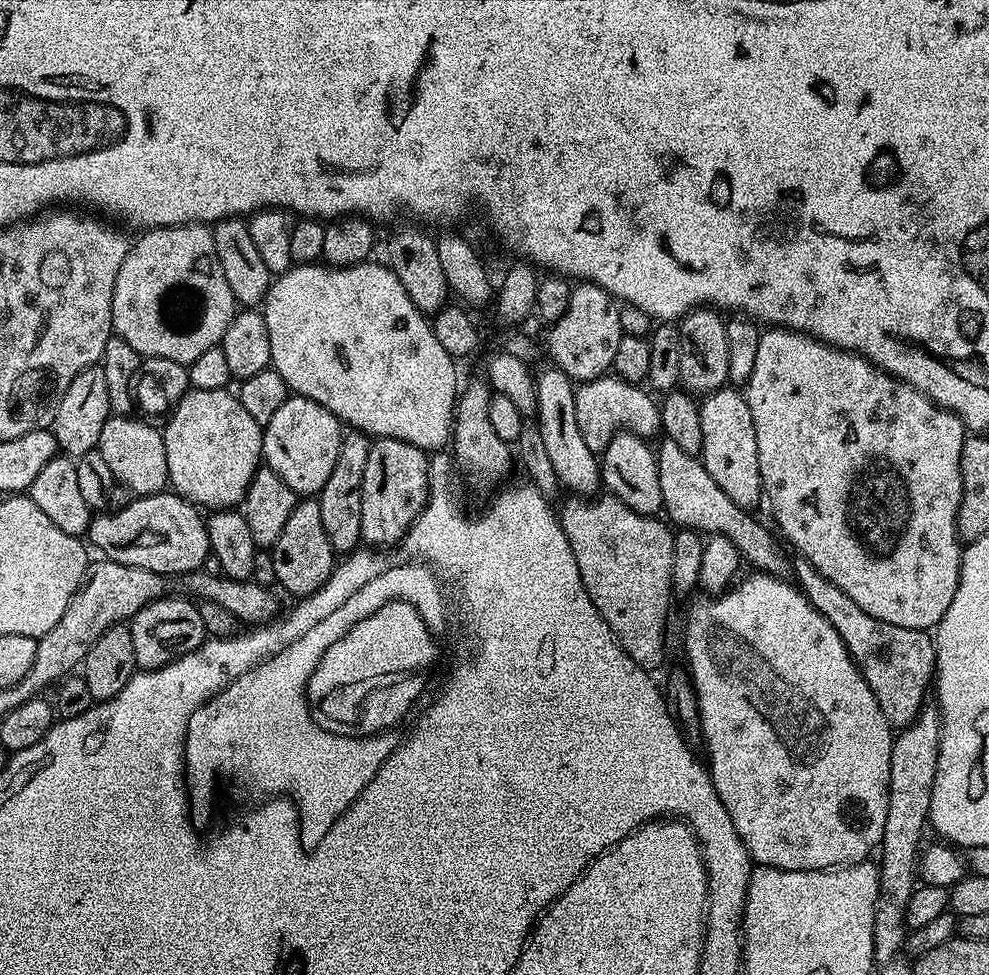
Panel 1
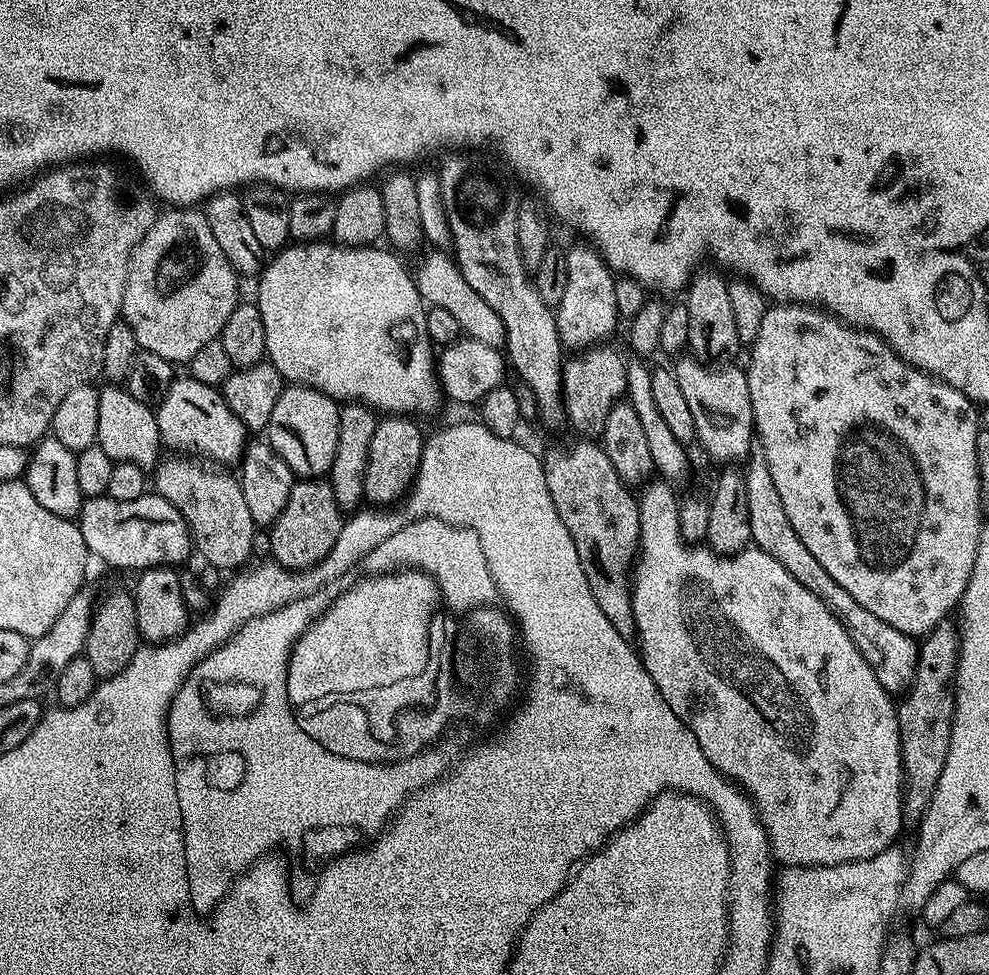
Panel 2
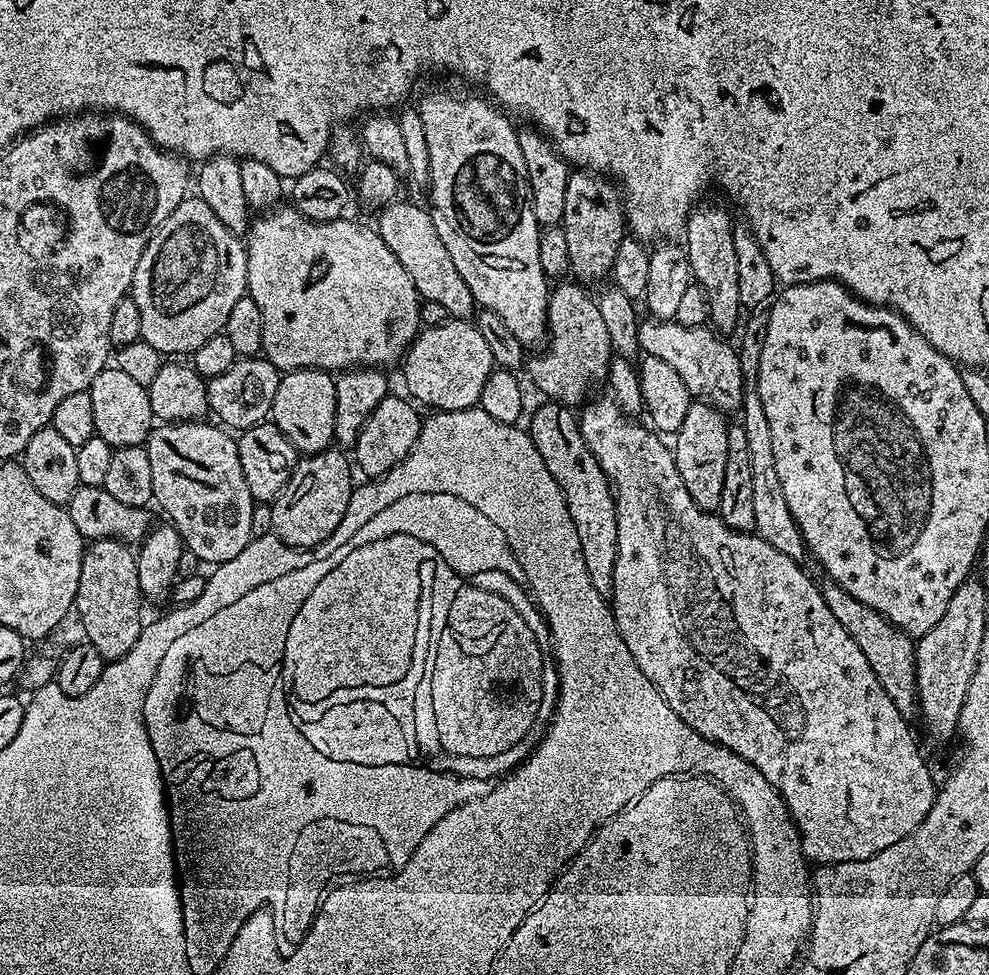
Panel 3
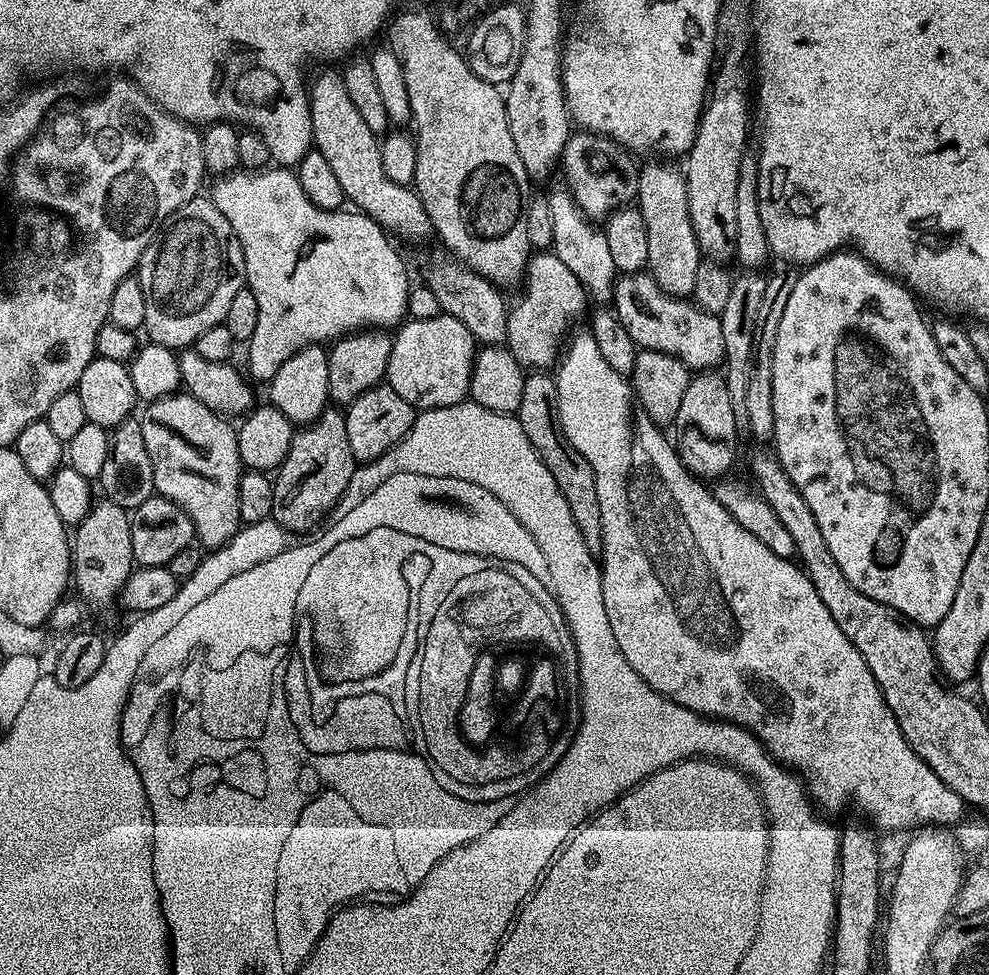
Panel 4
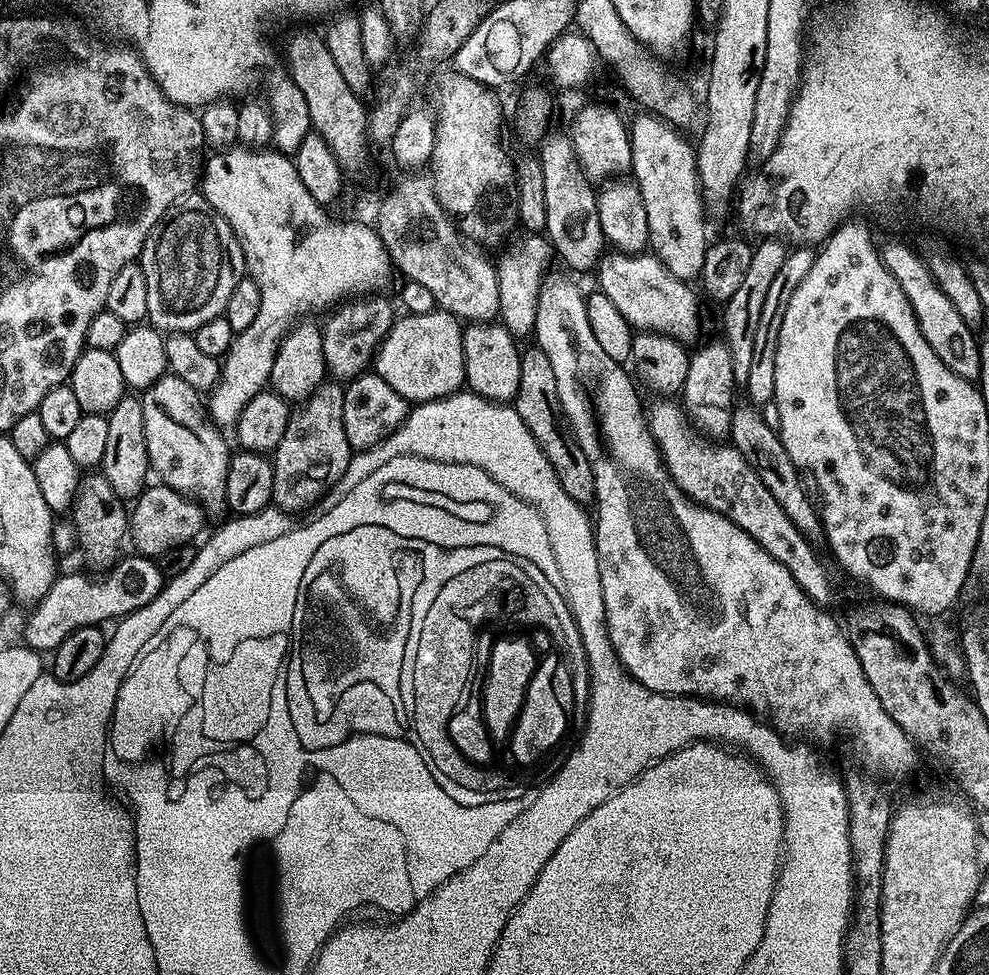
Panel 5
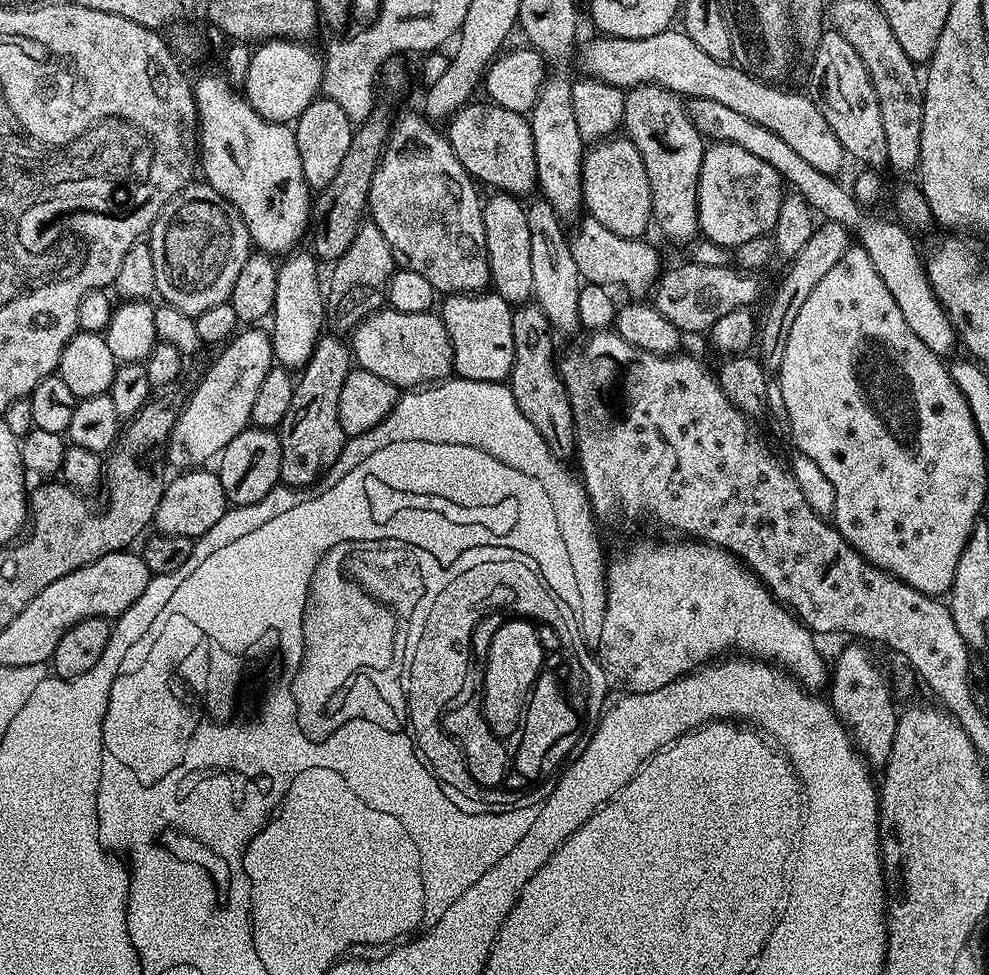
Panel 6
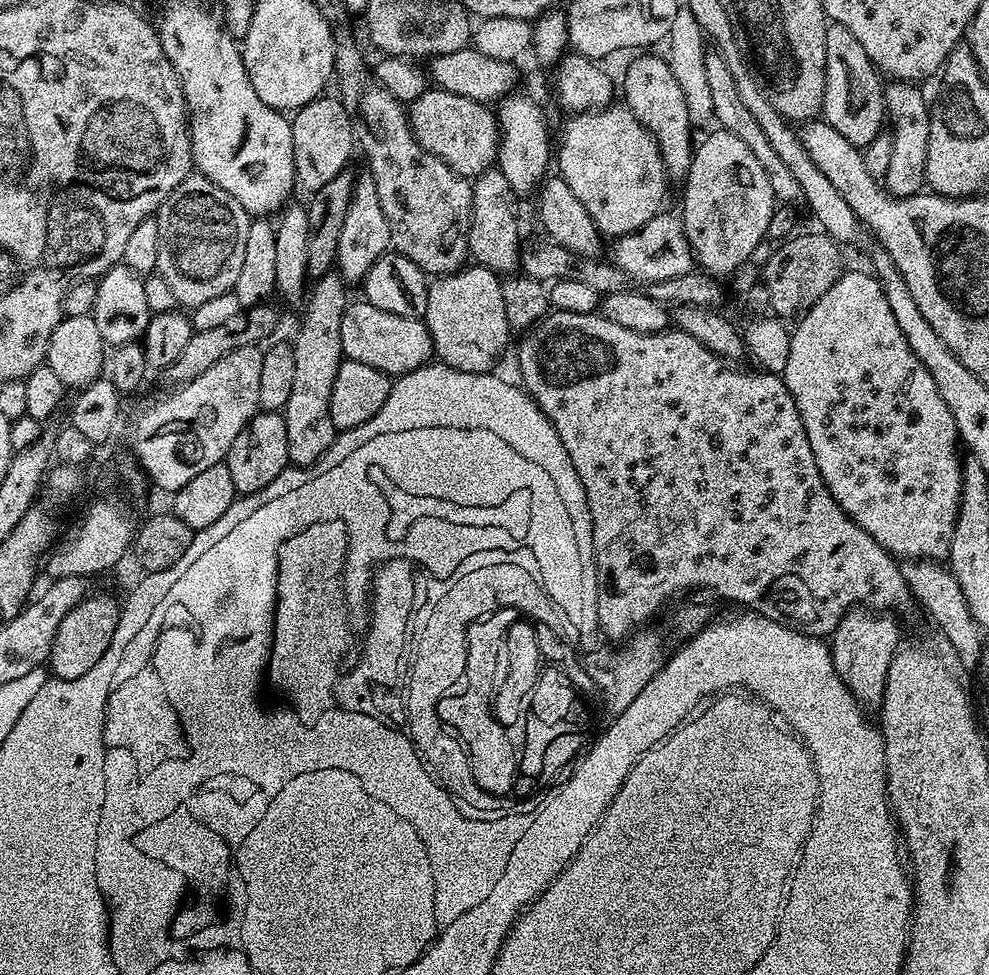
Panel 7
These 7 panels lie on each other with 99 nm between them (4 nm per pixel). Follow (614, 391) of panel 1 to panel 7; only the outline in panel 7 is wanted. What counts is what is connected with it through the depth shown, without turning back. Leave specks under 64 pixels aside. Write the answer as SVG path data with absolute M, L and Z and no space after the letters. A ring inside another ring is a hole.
M493 166L475 177L472 184L472 215L468 217L468 250L477 265L497 274L512 274L520 262L522 235L516 221L516 192L506 182L506 174Z

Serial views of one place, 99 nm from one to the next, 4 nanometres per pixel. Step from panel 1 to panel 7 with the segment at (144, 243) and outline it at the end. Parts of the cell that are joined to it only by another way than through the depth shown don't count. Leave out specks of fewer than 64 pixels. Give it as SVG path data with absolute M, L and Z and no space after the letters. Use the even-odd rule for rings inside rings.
M193 174L164 199L154 218L158 222L156 272L166 278L177 305L191 310L232 290L234 282L238 282L250 223L238 198L230 198L210 178Z

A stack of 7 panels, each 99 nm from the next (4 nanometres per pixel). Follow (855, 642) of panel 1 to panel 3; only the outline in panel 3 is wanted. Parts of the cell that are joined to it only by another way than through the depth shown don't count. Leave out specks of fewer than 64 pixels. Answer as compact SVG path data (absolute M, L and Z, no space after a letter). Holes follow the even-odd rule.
M755 313L742 336L741 344L738 344L740 353L740 369L742 370L744 380L744 396L743 406L740 407L738 413L738 423L746 430L746 438L750 441L750 462L753 464L751 486L752 486L752 504L754 506L754 532L755 535L761 536L766 542L770 542L770 546L774 546L774 550L779 550L781 554L786 554L790 558L803 561L806 556L806 545L804 538L800 533L798 522L794 522L794 514L790 514L790 506L786 506L786 494L782 491L782 482L778 479L778 470L774 467L774 441L770 434L770 422L766 419L766 409L762 406L762 400L758 396L757 376L758 365L761 362L762 343L765 342L765 328L768 325L768 317L765 313Z

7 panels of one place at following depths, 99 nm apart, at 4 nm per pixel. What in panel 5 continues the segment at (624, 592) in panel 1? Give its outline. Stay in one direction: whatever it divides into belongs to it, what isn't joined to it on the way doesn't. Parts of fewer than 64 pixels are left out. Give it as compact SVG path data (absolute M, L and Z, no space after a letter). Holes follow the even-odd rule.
M526 347L520 353L522 374L518 378L518 394L514 407L518 418L526 422L526 430L534 434L534 442L546 454L550 466L554 466L554 474L558 474L558 482L570 498L585 506L591 505L596 499L594 490L594 470L590 470L590 458L582 454L582 446L578 446L568 421L564 419L562 402L558 402L558 382L554 378L554 366L550 366L550 358L541 348Z

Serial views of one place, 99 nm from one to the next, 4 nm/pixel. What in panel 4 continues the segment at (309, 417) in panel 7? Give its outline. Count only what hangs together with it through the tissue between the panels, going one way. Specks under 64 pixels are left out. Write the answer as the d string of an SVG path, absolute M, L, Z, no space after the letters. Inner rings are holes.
M329 406L312 424L305 424L293 435L289 452L280 467L274 472L273 508L271 519L281 524L287 532L293 534L311 533L320 519L323 521L339 504L350 478L355 474L358 461L350 450L350 438L346 438L346 418L339 407Z

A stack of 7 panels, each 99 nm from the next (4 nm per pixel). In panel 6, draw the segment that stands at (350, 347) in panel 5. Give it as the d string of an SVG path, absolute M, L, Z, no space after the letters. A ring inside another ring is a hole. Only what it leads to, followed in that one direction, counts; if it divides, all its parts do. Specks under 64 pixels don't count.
M364 222L354 234L349 248L336 259L331 268L332 277L326 280L326 324L333 333L348 334L366 317L385 307L388 279L397 271L398 265L390 254L390 246L382 230L378 230L376 224Z

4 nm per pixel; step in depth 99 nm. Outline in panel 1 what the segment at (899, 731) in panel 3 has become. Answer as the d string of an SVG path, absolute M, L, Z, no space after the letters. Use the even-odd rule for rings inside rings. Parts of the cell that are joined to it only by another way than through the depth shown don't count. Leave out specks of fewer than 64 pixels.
M753 571L751 575L752 577L749 580L742 581L743 579L741 579L735 586L729 587L718 596L701 595L699 597L701 600L696 600L689 606L688 617L684 620L684 660L688 663L684 664L688 675L691 677L693 690L696 692L697 710L699 712L699 735L704 736L705 742L708 743L708 760L706 759L706 764L710 769L712 785L718 794L718 798L722 798L722 806L726 806L726 812L730 814L730 820L734 822L734 830L738 830L738 838L742 838L748 855L752 857L757 865L765 868L778 868L782 872L786 870L818 870L822 872L830 868L843 868L845 864L863 864L871 857L868 856L871 852L873 855L879 849L880 839L886 830L888 787L890 786L890 750L894 739L894 729L888 723L886 714L882 714L882 710L878 706L878 698L874 698L870 686L864 681L864 676L856 667L856 663L852 661L852 655L848 652L847 646L844 645L844 639L838 634L838 630L834 630L834 626L830 626L830 622L826 617L818 614L818 610L814 610L814 606L807 600L803 592L793 583L788 581L787 584L787 579L770 576L767 572Z

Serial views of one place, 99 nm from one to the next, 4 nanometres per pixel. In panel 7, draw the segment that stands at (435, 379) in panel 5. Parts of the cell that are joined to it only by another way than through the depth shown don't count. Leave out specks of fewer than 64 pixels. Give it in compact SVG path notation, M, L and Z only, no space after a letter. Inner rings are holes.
M349 303L342 314L340 334L347 359L366 362L366 366L374 366L374 370L384 372L390 378L418 370L433 359L432 339L423 319L402 318L399 314L386 314L386 310L378 310L373 304L359 303Z

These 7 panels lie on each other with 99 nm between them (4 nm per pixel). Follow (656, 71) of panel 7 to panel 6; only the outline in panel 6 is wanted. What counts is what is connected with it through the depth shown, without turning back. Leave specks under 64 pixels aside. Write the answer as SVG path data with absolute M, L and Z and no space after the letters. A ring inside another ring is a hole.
M639 84L636 88L627 89L622 128L638 154L642 154L646 166L655 227L660 227L666 239L691 245L700 232L700 203L696 191L706 140L693 126L681 97L656 84Z

